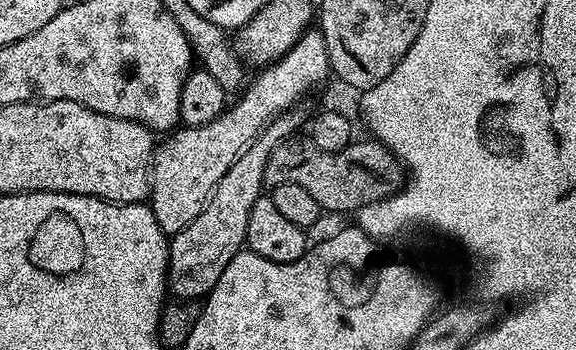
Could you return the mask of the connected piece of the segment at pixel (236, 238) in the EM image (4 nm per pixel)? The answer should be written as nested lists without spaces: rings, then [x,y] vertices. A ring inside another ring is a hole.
[[[292,108],[284,111],[283,114],[276,115],[268,126],[264,126],[263,131],[243,149],[241,156],[233,164],[233,168],[229,168],[229,172],[225,172],[225,176],[221,176],[221,180],[211,194],[206,208],[201,212],[201,216],[197,216],[197,220],[193,220],[193,224],[189,224],[181,232],[170,235],[167,252],[167,285],[170,293],[172,295],[175,293],[174,297],[176,299],[206,299],[208,292],[217,284],[217,280],[221,280],[221,272],[225,272],[229,260],[233,260],[233,256],[237,256],[240,250],[244,249],[247,240],[247,229],[249,228],[249,212],[265,190],[263,177],[265,176],[265,168],[267,167],[269,156],[277,147],[284,145],[290,139],[287,137],[302,122],[303,114],[299,111],[299,108]]]

